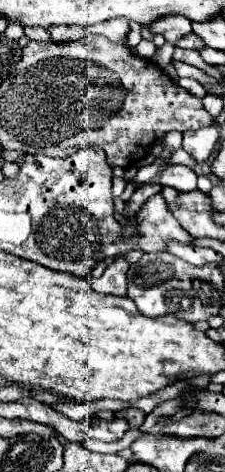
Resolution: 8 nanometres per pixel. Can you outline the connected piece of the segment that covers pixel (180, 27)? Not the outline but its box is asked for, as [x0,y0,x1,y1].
[150,16,192,44]

